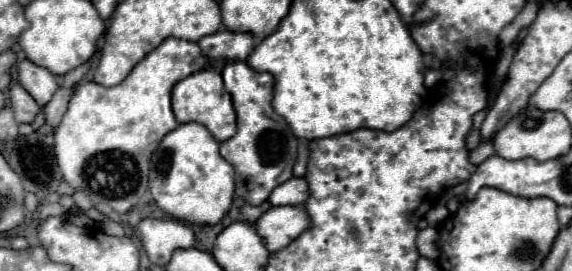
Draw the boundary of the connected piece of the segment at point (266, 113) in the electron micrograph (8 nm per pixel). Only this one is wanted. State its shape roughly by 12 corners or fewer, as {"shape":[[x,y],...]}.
{"shape":[[243,61],[221,75],[237,135],[221,155],[235,193],[261,205],[299,139],[273,111],[273,77]]}

